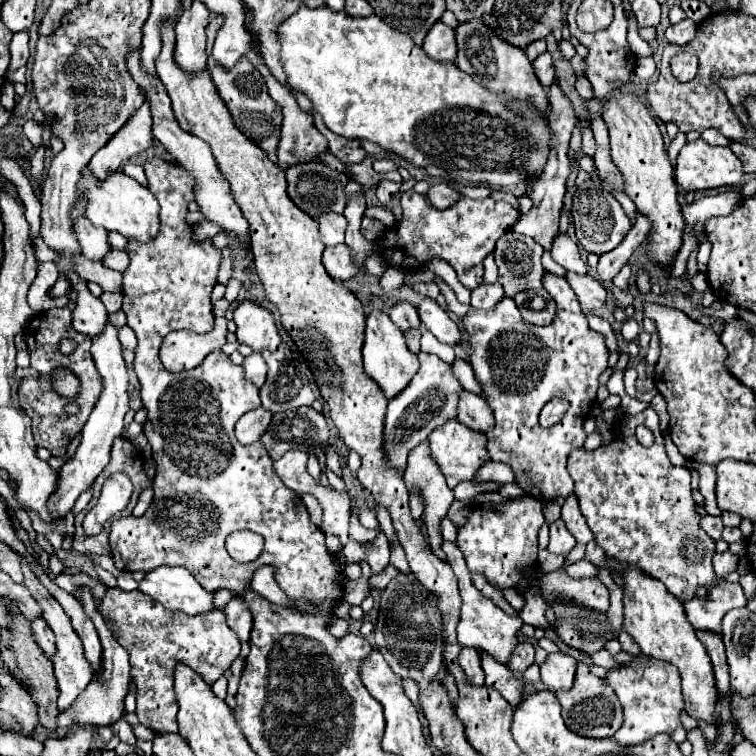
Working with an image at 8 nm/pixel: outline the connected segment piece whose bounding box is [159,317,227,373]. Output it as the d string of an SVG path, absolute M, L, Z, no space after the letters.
M217 317L215 327L199 335L193 331L173 331L163 339L159 357L163 365L173 371L187 371L197 367L211 351L217 351L225 345L225 335L227 335L227 319Z

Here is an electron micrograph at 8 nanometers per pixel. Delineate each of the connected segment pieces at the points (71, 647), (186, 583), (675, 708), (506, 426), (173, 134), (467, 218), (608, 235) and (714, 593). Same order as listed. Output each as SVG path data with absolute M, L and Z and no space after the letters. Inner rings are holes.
M19 555L21 557L21 563L23 563L23 571L25 571L25 581L23 585L27 585L27 589L31 591L31 595L35 595L35 599L39 599L39 605L43 607L43 619L49 623L49 627L53 629L55 637L57 637L57 655L55 655L55 663L53 663L53 669L55 669L55 677L57 677L57 683L59 683L59 701L57 701L57 707L59 711L67 711L67 707L71 707L71 703L75 703L75 699L79 697L79 693L87 687L87 683L91 683L93 675L91 675L91 665L87 663L87 659L83 657L83 647L81 647L81 639L79 635L73 631L71 627L71 621L67 617L67 613L63 611L63 607L51 597L51 593L45 589L45 585L39 581L39 577L31 571L31 563L27 561L27 557Z
M159 567L151 573L147 573L139 581L139 591L149 595L151 599L163 603L163 607L167 607L171 611L183 611L187 615L199 615L199 613L213 609L213 595L207 593L203 587L199 587L197 579L185 567Z
M635 655L631 663L609 669L605 681L613 687L619 703L623 705L623 727L619 727L619 731L613 735L617 743L639 745L659 733L671 735L681 727L681 711L685 707L681 697L681 679L675 667L659 659Z
M545 271L543 287L557 303L557 315L547 327L523 323L519 307L509 297L503 297L491 311L469 309L461 319L469 333L467 363L473 367L475 379L495 415L495 425L485 433L489 457L507 463L515 473L515 483L527 495L551 503L557 497L567 499L573 493L567 457L587 437L583 421L595 403L599 375L609 367L609 351L605 337L589 327L579 299L575 299L575 291L571 291L565 277ZM553 397L567 399L571 407L559 425L543 429L539 425L539 411Z
M139 51L127 55L127 69L129 69L129 73L133 75L133 79L139 83L141 91L143 91L143 93L147 95L147 99L151 101L153 137L165 145L165 149L169 151L169 155L171 155L181 167L185 167L187 173L193 175L193 181L195 181L195 189L193 189L193 191L195 191L195 201L197 201L197 205L199 205L199 211L205 215L207 221L211 221L211 223L219 225L223 231L229 231L231 235L235 235L235 237L239 239L241 247L249 249L249 245L251 245L251 239L249 239L249 223L247 223L243 211L239 209L239 205L235 203L235 197L231 195L231 187L229 187L227 179L223 177L223 173L219 171L219 167L217 167L217 163L215 163L215 157L213 157L213 153L211 153L211 147L209 147L203 139L199 139L199 137L195 137L195 135L189 135L189 133L185 133L185 131L179 127L179 123L177 123L177 119L175 119L175 115L173 115L171 99L169 99L165 87L161 85L159 79L147 75L147 73L141 69L141 65L139 65Z
M413 189L401 195L401 207L401 223L391 227L381 239L385 247L383 257L387 263L397 267L423 267L429 259L441 257L455 267L459 281L467 289L473 289L483 281L483 259L493 251L495 241L519 219L519 213L509 203L493 199L473 201L461 197L455 207L439 211L427 203L425 195L419 195Z
M585 181L575 189L571 217L573 217L575 235L577 235L579 243L589 253L597 253L597 255L603 255L603 253L615 249L623 241L627 231L631 229L629 217L625 215L619 201L607 189L603 189L601 183L595 183L595 181Z
M719 581L715 587L711 587L709 595L705 599L693 597L685 603L685 613L689 623L695 629L721 633L723 615L735 607L747 605L747 599L743 595L743 589L739 583Z

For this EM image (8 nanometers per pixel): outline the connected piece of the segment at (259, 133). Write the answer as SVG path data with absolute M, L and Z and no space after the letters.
M209 55L207 71L213 77L217 93L225 101L229 113L233 115L237 129L243 131L243 135L247 135L249 139L253 139L269 157L275 157L275 147L279 145L279 135L281 135L283 113L281 113L281 107L269 97L265 79L259 75L255 65L249 63L247 57L243 57L235 67L225 69L219 63L215 63L215 59Z

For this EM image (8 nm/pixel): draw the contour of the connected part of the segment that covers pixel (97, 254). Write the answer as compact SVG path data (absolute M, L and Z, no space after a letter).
M81 217L75 225L75 231L77 231L77 237L79 237L79 243L81 243L81 249L83 249L83 255L89 259L89 261L99 261L103 263L105 255L111 251L111 245L109 245L109 233L103 231L101 227L95 227L89 219Z

